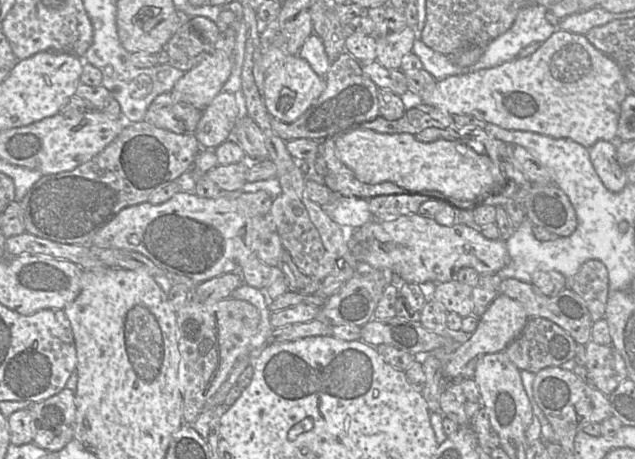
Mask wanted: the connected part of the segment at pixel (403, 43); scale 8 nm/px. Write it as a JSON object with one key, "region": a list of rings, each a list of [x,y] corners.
{"region":[[[409,26],[402,31],[377,37],[376,61],[387,69],[400,70],[402,58],[412,52],[416,39],[415,31]]]}

